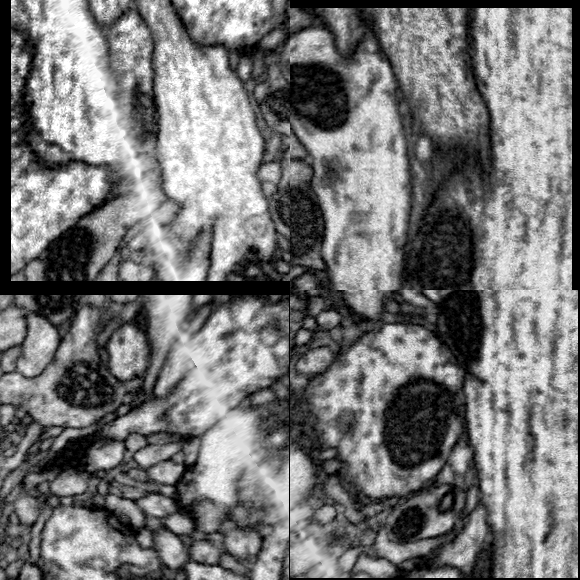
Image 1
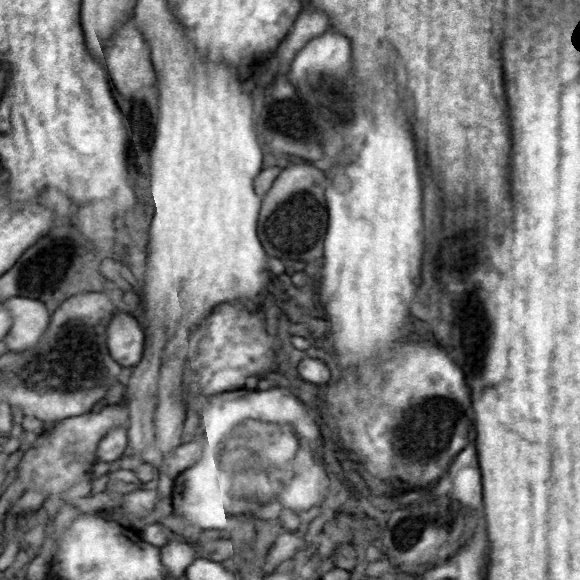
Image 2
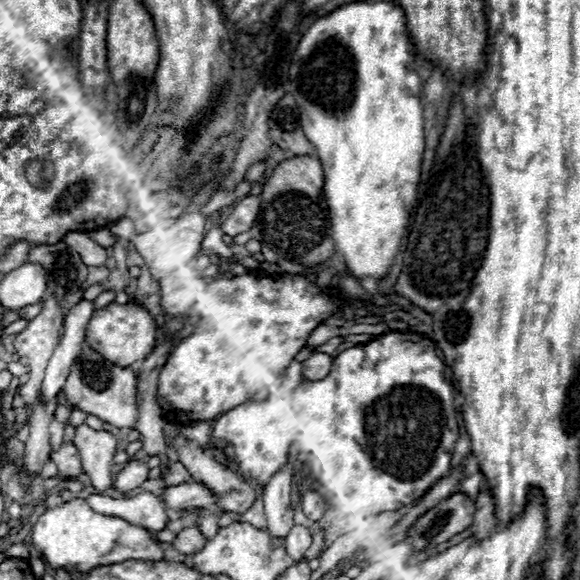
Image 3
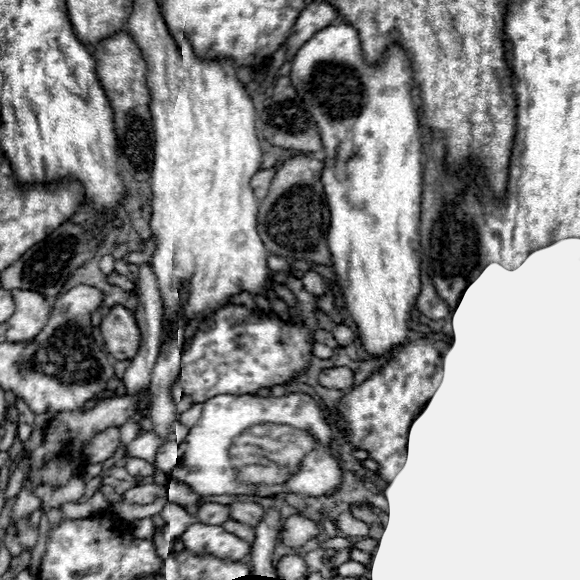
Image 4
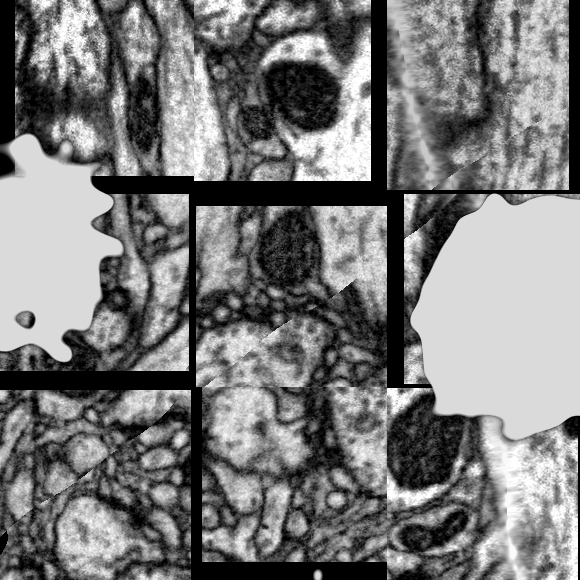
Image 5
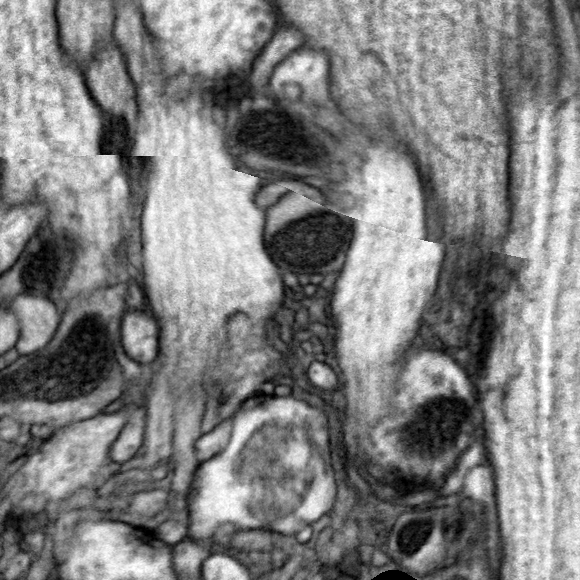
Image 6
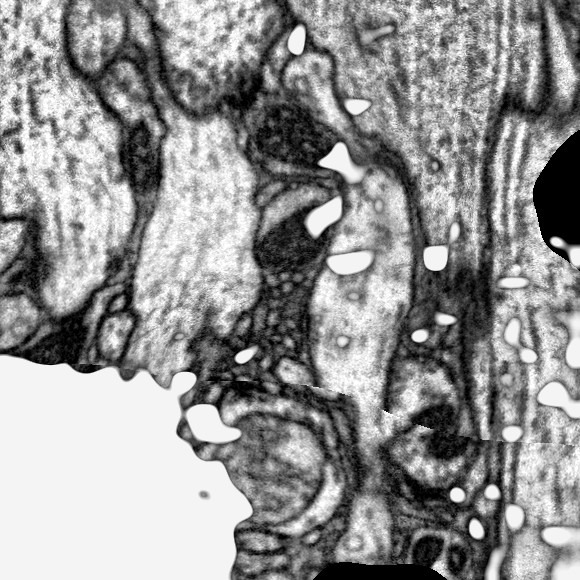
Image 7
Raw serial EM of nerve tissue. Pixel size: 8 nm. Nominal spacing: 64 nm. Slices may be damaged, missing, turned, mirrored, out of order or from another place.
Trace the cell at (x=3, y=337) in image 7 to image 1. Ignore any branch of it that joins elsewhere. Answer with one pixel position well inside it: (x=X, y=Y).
(x=43, y=340)

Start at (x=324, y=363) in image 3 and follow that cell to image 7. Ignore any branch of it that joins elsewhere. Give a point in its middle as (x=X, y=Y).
(x=291, y=373)

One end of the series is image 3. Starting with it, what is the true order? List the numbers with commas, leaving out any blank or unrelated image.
3, 5, 1, 4, 2, 6, 7

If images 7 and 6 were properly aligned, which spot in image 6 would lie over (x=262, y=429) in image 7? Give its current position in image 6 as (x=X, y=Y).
(x=273, y=433)

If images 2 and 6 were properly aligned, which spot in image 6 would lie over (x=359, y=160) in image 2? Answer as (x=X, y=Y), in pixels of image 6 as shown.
(x=361, y=177)

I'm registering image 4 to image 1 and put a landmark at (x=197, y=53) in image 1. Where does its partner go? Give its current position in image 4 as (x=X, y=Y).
(x=205, y=56)

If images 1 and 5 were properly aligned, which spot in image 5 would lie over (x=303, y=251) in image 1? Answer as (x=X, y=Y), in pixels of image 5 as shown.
(x=301, y=280)

